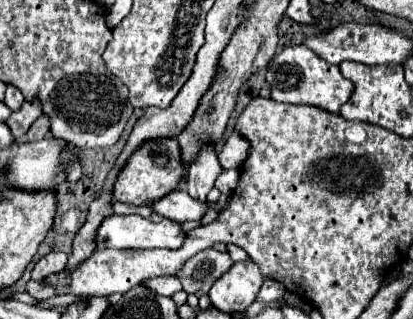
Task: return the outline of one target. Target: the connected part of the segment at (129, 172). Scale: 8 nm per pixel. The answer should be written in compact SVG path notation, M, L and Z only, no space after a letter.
M160 137L150 139L142 143L126 161L126 165L120 169L116 183L114 183L114 199L130 205L148 205L154 199L164 197L166 193L178 189L178 181L182 175L182 159L180 159L180 147L176 137Z

